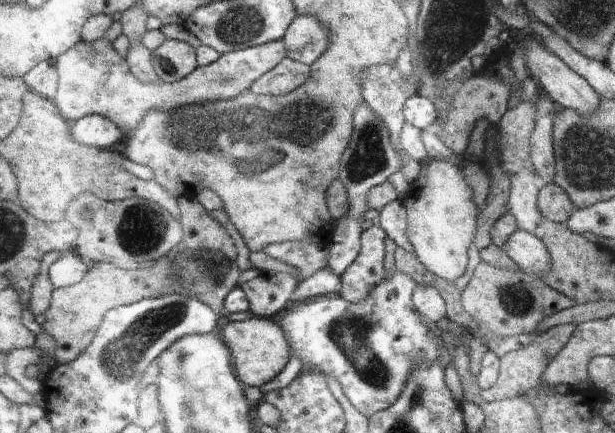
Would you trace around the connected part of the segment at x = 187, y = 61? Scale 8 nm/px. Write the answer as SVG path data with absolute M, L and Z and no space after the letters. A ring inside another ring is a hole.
M167 38L152 51L152 68L161 82L181 81L197 67L195 55L194 46Z

